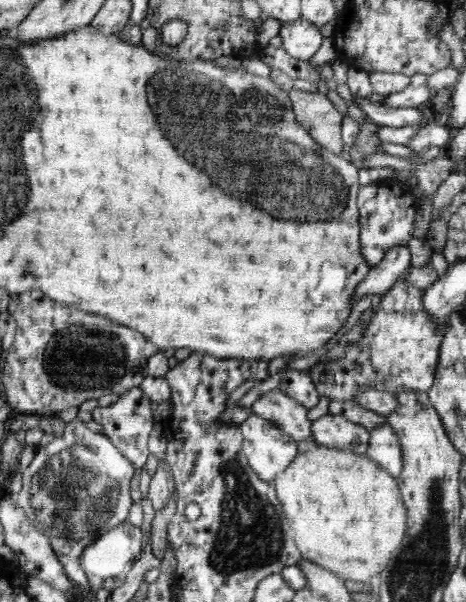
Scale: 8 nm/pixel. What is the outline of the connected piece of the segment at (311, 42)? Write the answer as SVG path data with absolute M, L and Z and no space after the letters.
M301 16L298 19L282 22L277 36L280 36L283 50L292 58L308 61L319 50L322 44L327 44L320 32L320 27L310 24Z

